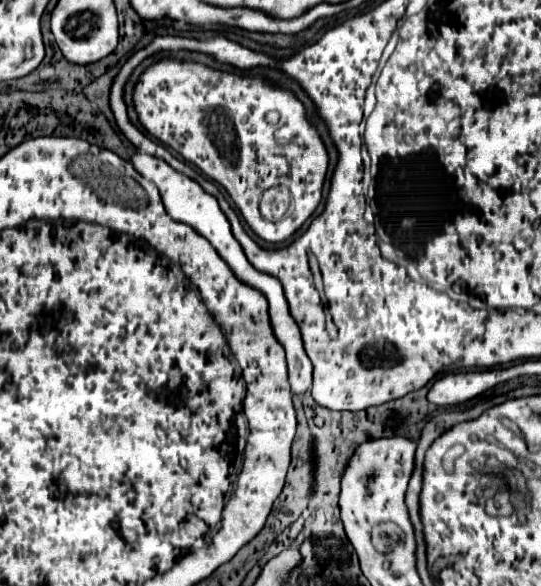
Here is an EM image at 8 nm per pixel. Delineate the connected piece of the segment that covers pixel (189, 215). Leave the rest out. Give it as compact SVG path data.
M135 151L135 153L129 157L129 161L133 163L133 167L135 167L145 179L149 179L149 181L153 181L153 183L157 185L157 189L159 189L159 193L161 193L161 199L163 199L163 205L165 205L165 211L167 211L167 215L169 215L171 219L175 219L175 221L179 221L179 223L187 223L187 225L193 227L199 235L203 235L203 237L215 247L215 251L219 253L219 257L231 267L231 271L235 273L235 277L237 277L241 283L245 283L245 285L249 285L249 287L253 287L253 289L257 289L257 291L261 291L261 293L265 295L265 299L267 299L267 303L269 303L269 317L271 317L273 333L275 333L277 341L283 345L283 349L285 349L285 353L287 353L287 367L289 367L289 385L291 385L291 391L293 391L295 395L305 393L305 391L311 387L311 371L313 371L313 367L311 367L311 361L309 361L309 357L307 357L307 353L305 353L305 349L303 349L303 341L301 341L299 327L297 327L295 319L293 319L291 313L289 313L289 307L287 307L287 301L285 301L281 283L279 283L275 277L271 277L271 275L267 275L267 273L261 273L261 271L253 269L253 265L247 261L247 257L245 257L241 245L239 245L237 239L233 237L233 233L231 233L231 229L229 229L229 221L227 221L227 217L223 215L223 211L219 209L217 199L215 199L213 195L205 193L205 191L199 187L197 181L193 181L193 179L181 175L179 171L175 171L173 167L169 167L163 159L157 159L157 157L153 157L153 155L143 155L143 153Z

